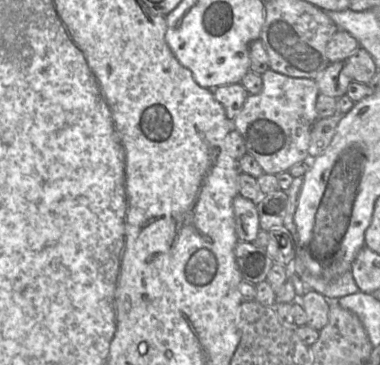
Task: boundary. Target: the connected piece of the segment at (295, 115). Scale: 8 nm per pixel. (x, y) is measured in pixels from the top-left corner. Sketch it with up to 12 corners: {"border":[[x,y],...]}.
{"border":[[270,69],[232,127],[263,173],[308,156],[314,79]]}

